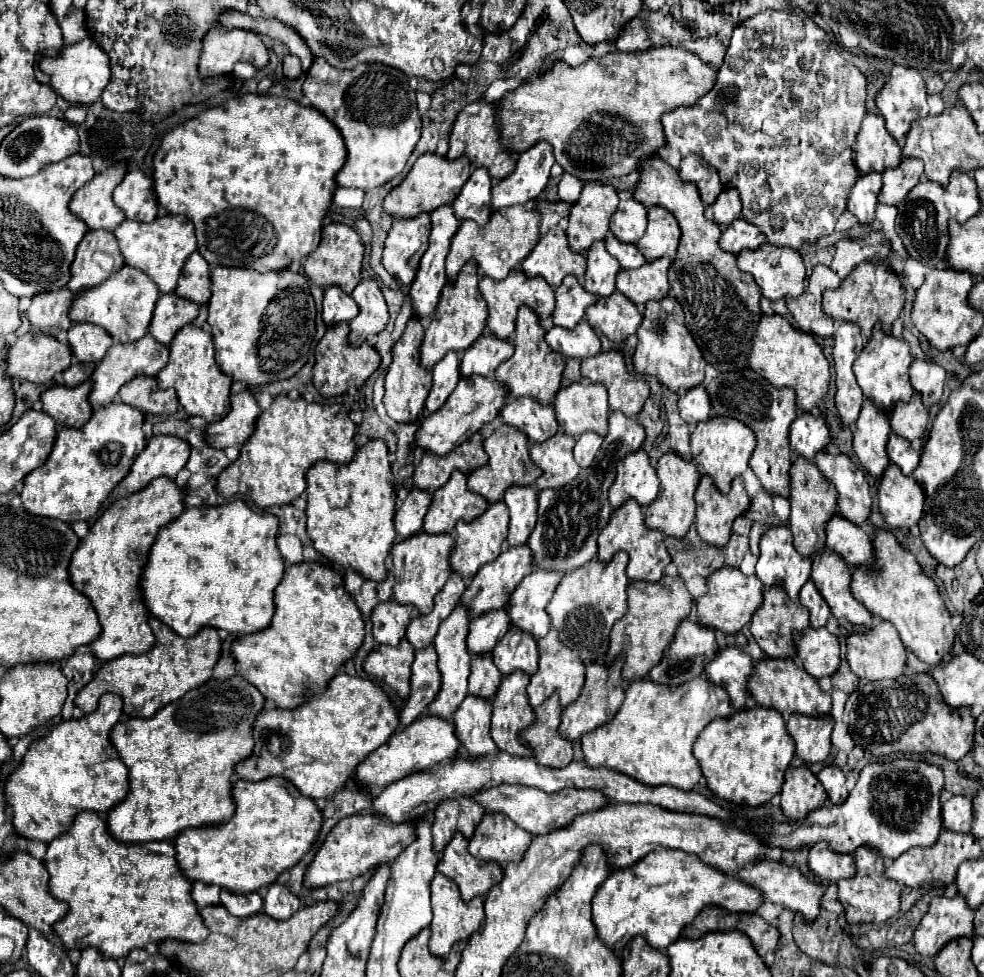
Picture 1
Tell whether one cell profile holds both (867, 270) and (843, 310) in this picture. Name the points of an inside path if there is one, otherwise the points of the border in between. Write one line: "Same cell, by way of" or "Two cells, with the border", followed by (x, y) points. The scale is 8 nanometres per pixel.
Same cell, by way of (850, 294), (836, 298), (838, 309)

